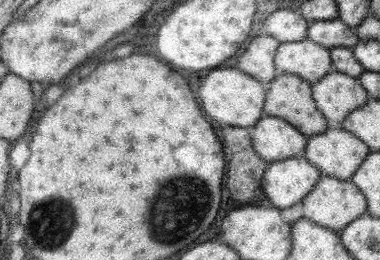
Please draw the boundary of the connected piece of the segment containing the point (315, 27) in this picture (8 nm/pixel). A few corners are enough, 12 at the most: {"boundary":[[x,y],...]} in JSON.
{"boundary":[[340,19],[310,21],[307,40],[324,48],[359,42]]}

